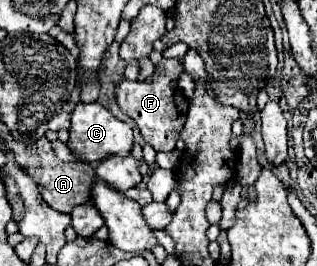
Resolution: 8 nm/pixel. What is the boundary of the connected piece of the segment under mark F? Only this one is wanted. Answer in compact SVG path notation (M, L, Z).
M165 59L161 63L163 75L153 77L153 81L129 81L121 79L117 83L115 95L117 105L123 113L127 113L139 127L145 143L153 145L155 151L173 151L175 141L179 139L179 133L185 125L185 117L189 110L189 100L178 87L171 87L171 79L177 79L183 71L181 61L177 59Z

